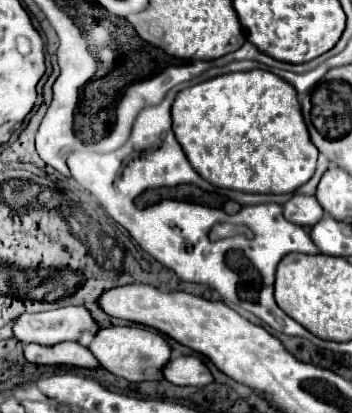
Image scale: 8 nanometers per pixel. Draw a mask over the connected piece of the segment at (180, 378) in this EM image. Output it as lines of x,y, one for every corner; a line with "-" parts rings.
198,356
172,358
164,368
164,376
176,386
208,386
214,382
210,370

